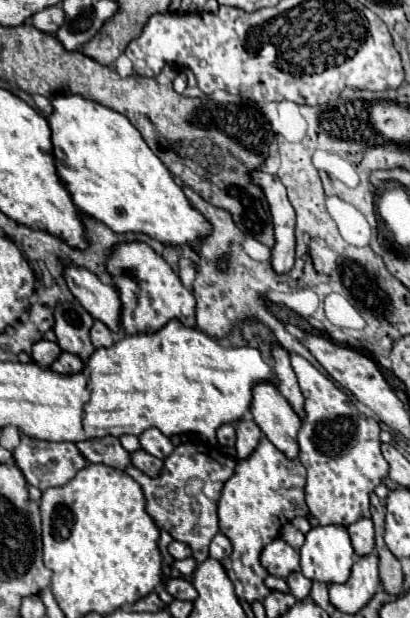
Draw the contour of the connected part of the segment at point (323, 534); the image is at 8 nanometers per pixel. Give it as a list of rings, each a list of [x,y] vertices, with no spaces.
[[[337,524],[315,526],[305,534],[305,544],[301,546],[301,572],[309,580],[321,580],[329,584],[345,582],[349,578],[353,558],[355,558],[355,550],[351,546],[345,526],[337,526]]]

